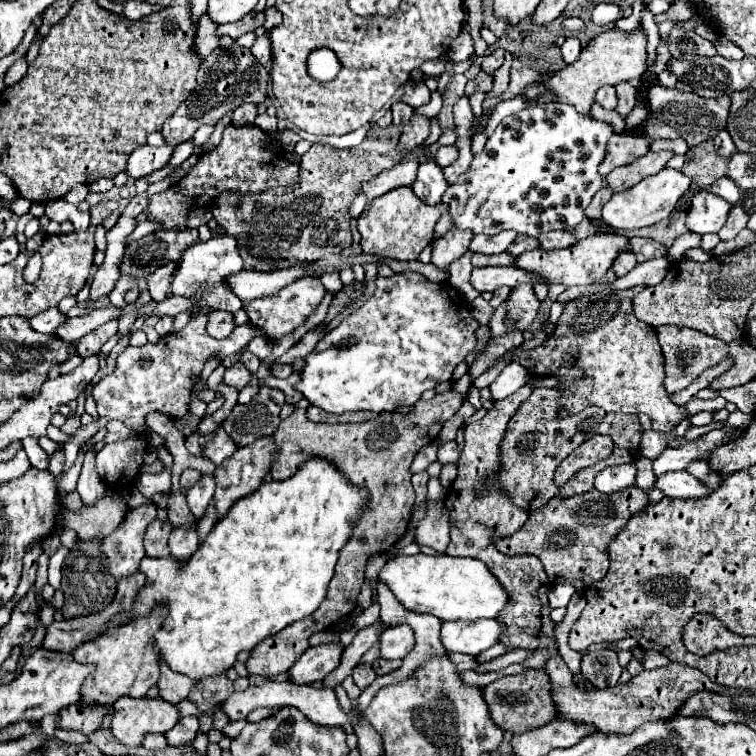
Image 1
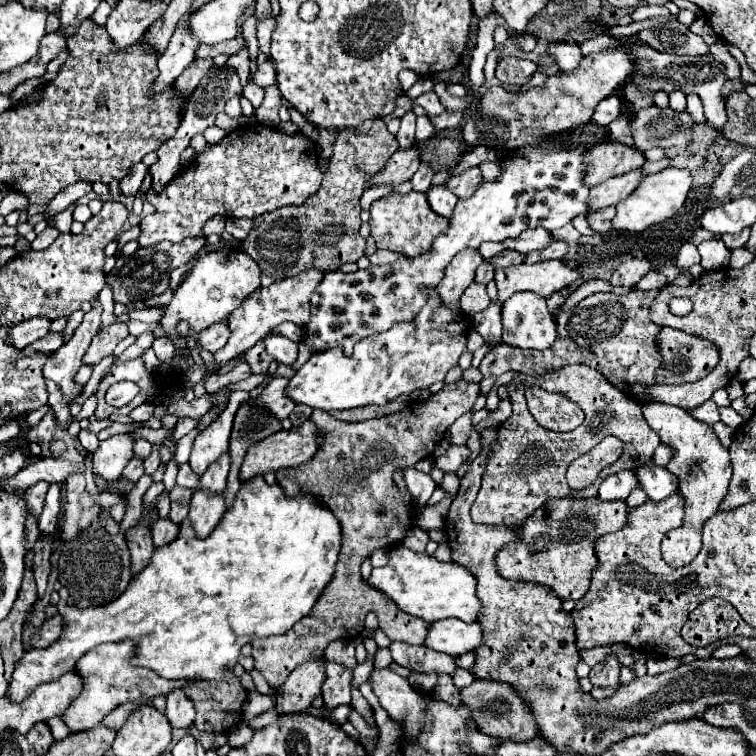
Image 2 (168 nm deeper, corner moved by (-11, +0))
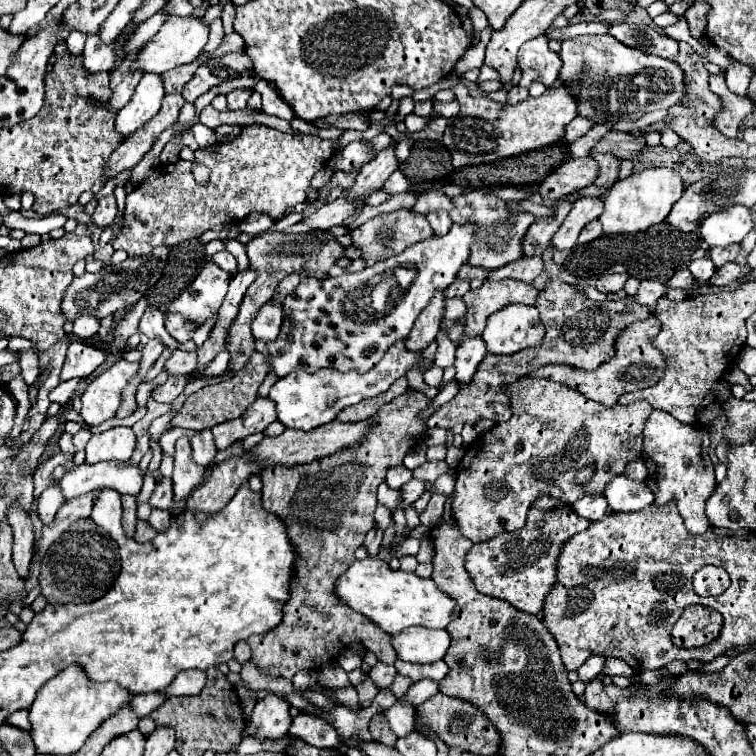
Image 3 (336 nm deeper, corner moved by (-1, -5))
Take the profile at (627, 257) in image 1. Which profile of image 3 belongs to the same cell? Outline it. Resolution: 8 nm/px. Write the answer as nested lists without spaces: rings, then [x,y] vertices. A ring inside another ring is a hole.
[[[612,273],[612,275],[602,275],[596,283],[596,289],[602,291],[602,293],[614,293],[614,291],[620,291],[624,289],[624,283],[630,275],[626,273]]]

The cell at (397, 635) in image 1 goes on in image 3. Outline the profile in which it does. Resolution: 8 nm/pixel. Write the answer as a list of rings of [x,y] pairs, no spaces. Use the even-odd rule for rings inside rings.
[[[378,663],[378,665],[374,665],[372,667],[372,671],[370,671],[370,675],[372,675],[372,679],[376,681],[376,683],[380,683],[380,687],[382,689],[386,689],[392,681],[394,681],[394,675],[396,675],[396,667],[394,665],[388,665],[388,663]]]

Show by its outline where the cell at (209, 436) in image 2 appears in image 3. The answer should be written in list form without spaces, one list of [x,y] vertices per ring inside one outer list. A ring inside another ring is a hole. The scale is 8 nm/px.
[[[180,437],[176,441],[176,455],[174,455],[174,473],[172,473],[172,481],[174,481],[174,499],[186,499],[190,495],[190,491],[194,491],[194,487],[198,483],[202,483],[206,475],[204,467],[198,467],[192,459],[192,447],[190,447],[190,439],[188,437]]]

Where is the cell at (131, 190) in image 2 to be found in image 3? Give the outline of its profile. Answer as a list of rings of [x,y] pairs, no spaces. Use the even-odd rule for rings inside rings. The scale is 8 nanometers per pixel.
[[[110,193],[110,195],[106,195],[104,199],[98,201],[96,211],[92,213],[92,223],[94,225],[100,225],[100,227],[106,227],[106,225],[112,225],[114,223],[116,215],[118,215],[116,197],[114,197],[114,193]]]

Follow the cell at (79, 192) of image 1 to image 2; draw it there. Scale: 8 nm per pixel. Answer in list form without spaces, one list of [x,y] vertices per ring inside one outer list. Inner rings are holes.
[[[76,204],[70,205],[67,209],[57,214],[52,219],[47,218],[48,226],[55,226],[60,233],[70,232],[70,228],[73,222],[73,211],[76,207]]]

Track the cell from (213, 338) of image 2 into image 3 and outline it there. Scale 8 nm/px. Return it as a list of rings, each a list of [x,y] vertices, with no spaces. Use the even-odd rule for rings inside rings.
[[[174,351],[166,359],[166,369],[168,375],[180,375],[180,373],[192,373],[198,363],[198,353],[196,351]]]

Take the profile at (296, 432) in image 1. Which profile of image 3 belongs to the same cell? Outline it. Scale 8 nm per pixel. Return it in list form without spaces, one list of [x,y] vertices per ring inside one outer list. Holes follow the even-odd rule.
[[[408,389],[404,395],[400,395],[386,407],[378,409],[378,413],[374,415],[376,425],[358,445],[340,449],[320,461],[312,461],[306,465],[296,465],[296,467],[274,465],[260,471],[260,479],[264,485],[262,507],[266,507],[266,511],[274,515],[280,515],[280,519],[284,519],[290,531],[290,541],[294,543],[294,547],[300,547],[298,563],[296,563],[296,581],[292,583],[292,595],[290,595],[290,603],[286,603],[286,615],[282,623],[274,631],[268,631],[266,635],[252,635],[250,639],[246,639],[246,643],[252,649],[252,661],[256,663],[260,673],[270,677],[292,679],[300,669],[316,669],[324,663],[336,661],[340,651],[350,641],[356,641],[356,639],[360,639],[366,649],[376,653],[378,661],[394,663],[398,659],[396,649],[392,645],[392,637],[386,631],[382,631],[374,621],[370,621],[366,615],[352,611],[334,593],[334,587],[338,577],[344,575],[344,571],[354,563],[354,551],[364,545],[366,533],[376,525],[374,521],[374,509],[378,505],[376,489],[384,481],[386,471],[392,465],[402,465],[406,453],[426,437],[428,425],[426,425],[426,419],[420,417],[420,413],[428,409],[430,403],[432,399],[428,399],[424,393]]]

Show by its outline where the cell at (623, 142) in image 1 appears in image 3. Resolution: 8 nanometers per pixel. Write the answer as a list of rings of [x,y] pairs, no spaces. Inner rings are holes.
[[[590,155],[580,159],[566,159],[562,167],[552,171],[552,175],[540,183],[538,191],[542,193],[544,201],[554,201],[592,185],[598,179],[598,171],[598,163]]]

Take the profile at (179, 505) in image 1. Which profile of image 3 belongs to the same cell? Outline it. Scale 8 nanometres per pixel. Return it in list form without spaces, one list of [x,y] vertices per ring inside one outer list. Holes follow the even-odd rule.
[[[154,509],[148,521],[154,525],[154,529],[158,529],[158,533],[162,533],[162,531],[170,525],[170,519],[172,519],[170,511],[164,511],[164,509]]]

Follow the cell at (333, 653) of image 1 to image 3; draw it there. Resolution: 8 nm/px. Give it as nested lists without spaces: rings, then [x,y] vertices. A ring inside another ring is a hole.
[[[270,693],[266,699],[260,699],[254,707],[250,733],[256,737],[282,739],[292,725],[290,703],[276,693]]]

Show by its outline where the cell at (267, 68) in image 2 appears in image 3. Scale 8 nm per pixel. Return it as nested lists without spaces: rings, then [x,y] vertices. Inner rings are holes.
[[[234,89],[232,93],[228,93],[228,109],[244,109],[250,95],[252,89]]]

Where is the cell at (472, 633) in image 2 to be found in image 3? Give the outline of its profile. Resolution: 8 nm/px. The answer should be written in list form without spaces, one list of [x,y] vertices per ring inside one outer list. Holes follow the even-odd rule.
[[[410,627],[402,633],[392,635],[398,659],[410,663],[434,663],[444,659],[452,637],[446,629]]]

